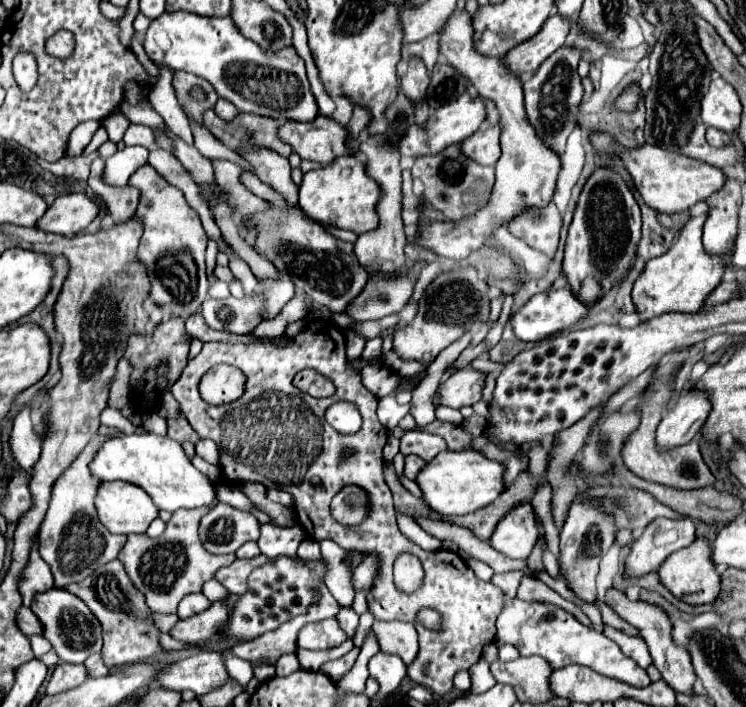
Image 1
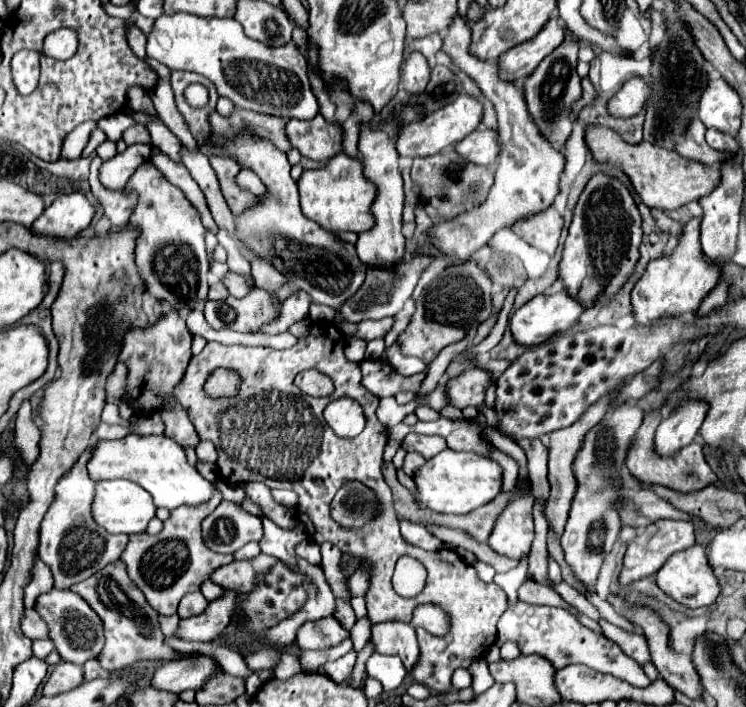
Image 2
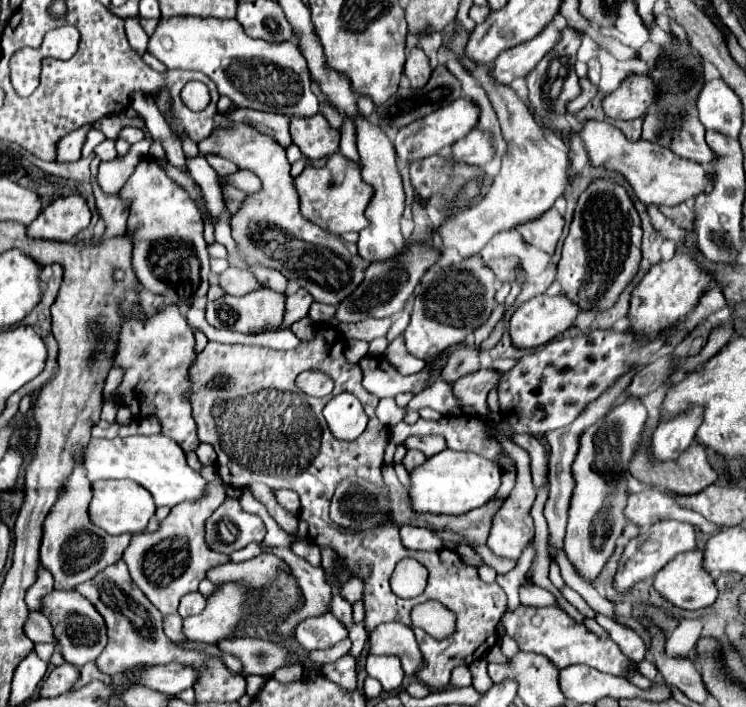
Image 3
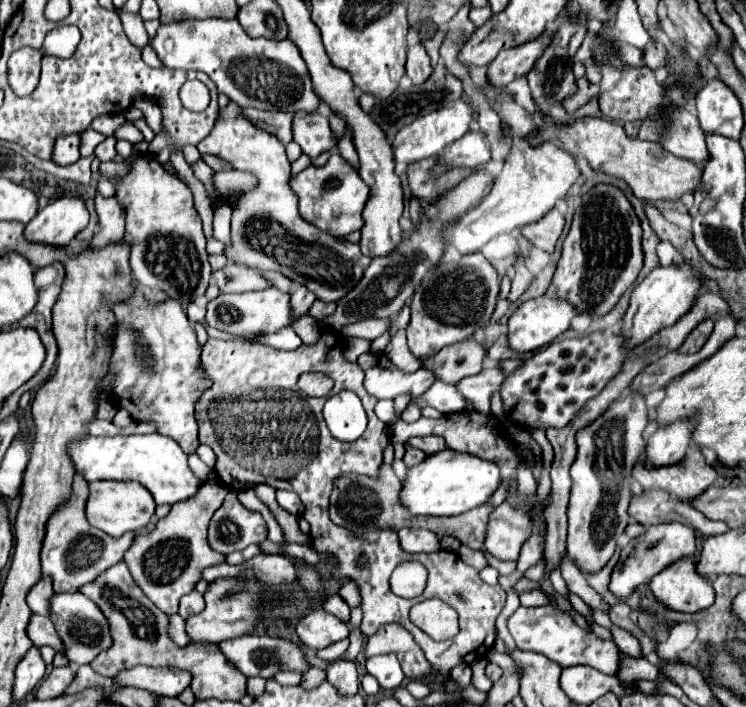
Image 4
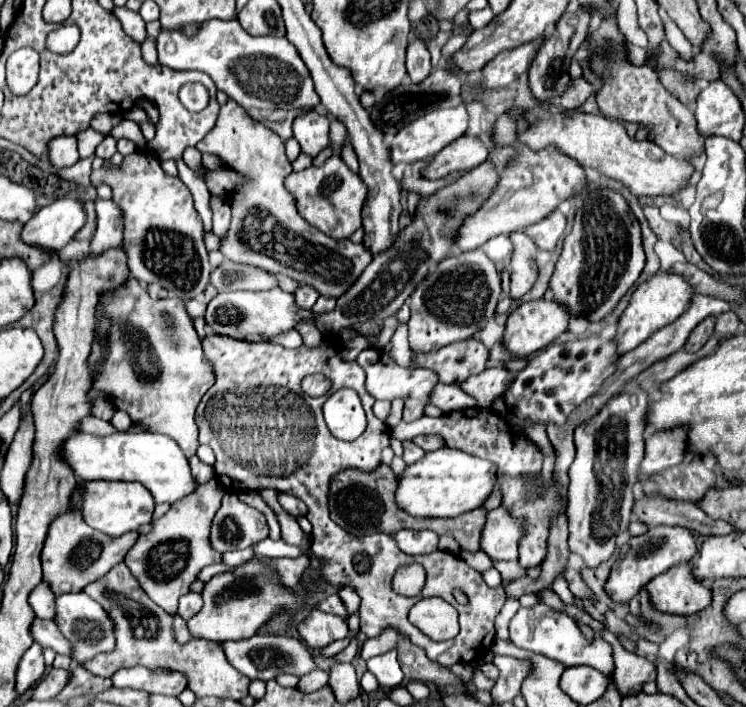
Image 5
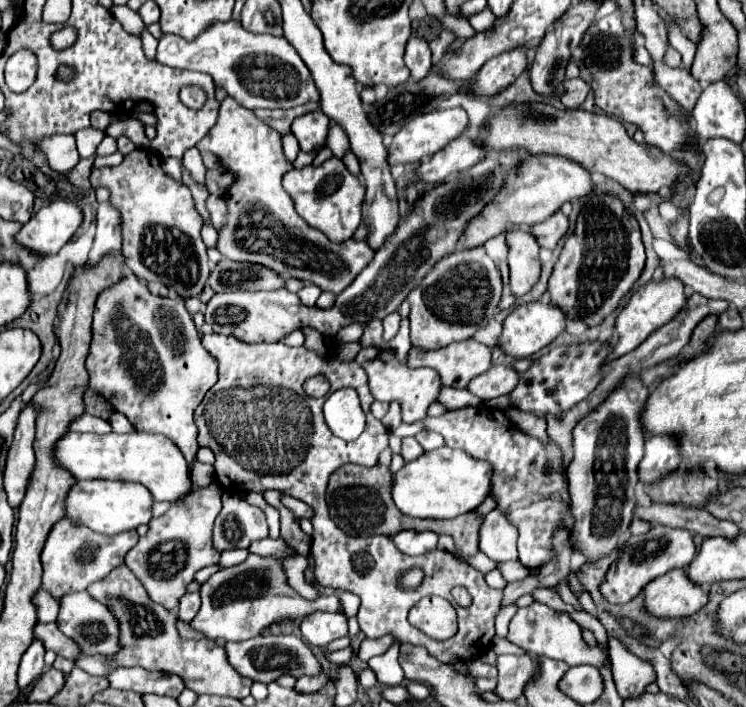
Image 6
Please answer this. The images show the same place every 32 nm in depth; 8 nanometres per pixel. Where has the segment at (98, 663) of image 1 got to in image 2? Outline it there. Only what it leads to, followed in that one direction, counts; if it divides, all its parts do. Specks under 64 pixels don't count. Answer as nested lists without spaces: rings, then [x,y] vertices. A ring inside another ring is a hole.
[[[88,660],[86,664],[84,664],[84,680],[94,680],[94,678],[106,678],[106,676],[110,676],[106,670],[102,670],[100,668],[100,664],[98,664],[98,660]]]

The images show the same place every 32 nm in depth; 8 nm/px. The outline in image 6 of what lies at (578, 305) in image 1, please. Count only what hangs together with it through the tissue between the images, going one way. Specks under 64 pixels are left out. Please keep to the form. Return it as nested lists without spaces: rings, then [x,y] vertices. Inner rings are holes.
[[[530,302],[530,304],[522,304],[518,308],[514,308],[514,312],[508,314],[508,318],[504,320],[504,328],[502,334],[496,340],[496,348],[500,348],[502,352],[506,352],[508,356],[514,358],[528,358],[536,352],[540,352],[542,348],[546,348],[566,326],[566,316],[564,312],[560,312],[560,308],[546,304],[546,302]]]

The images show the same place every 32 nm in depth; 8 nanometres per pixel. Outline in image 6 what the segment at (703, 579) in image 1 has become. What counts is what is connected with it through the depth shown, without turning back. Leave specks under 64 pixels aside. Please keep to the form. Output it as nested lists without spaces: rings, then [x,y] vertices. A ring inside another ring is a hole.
[[[672,570],[652,580],[642,594],[644,610],[654,618],[686,618],[708,602],[706,590],[692,584],[686,570]]]

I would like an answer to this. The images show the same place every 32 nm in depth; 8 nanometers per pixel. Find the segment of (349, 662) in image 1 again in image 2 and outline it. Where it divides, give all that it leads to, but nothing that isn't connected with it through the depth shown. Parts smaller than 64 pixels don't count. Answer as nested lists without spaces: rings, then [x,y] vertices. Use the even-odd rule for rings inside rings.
[[[350,652],[334,662],[328,662],[320,668],[322,674],[326,674],[330,680],[334,680],[336,684],[346,684],[350,678],[352,678],[352,670],[354,670],[354,664],[356,664],[356,654]]]

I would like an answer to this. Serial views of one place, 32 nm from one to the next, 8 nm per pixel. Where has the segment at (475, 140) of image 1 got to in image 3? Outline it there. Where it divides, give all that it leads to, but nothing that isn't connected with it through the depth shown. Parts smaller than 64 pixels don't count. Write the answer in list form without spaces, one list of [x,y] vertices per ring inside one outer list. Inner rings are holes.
[[[472,130],[462,140],[452,144],[450,160],[462,160],[464,164],[484,166],[494,156],[494,148],[490,142],[490,134],[482,130]]]

